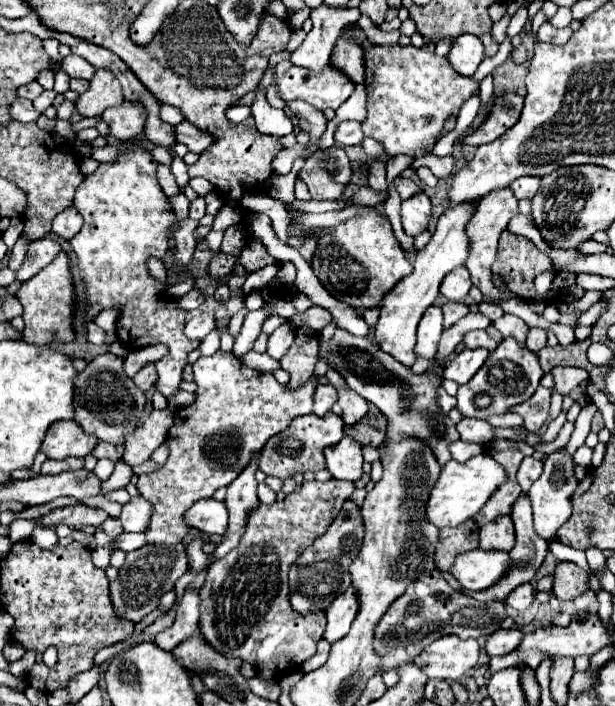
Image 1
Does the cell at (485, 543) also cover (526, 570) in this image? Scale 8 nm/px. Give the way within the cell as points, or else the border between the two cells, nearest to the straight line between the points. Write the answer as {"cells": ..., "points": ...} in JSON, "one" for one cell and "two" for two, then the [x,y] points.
{"cells":"two","points":[[509,553],[510,550],[512,550],[512,548],[516,545],[515,526],[510,515]]}

